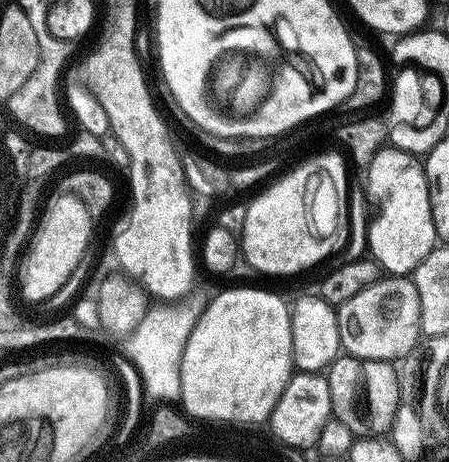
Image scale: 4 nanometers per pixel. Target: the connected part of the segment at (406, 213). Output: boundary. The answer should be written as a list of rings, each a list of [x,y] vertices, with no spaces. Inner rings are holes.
[[[384,145],[361,164],[361,171],[363,183],[379,214],[379,220],[372,225],[367,235],[366,254],[376,259],[388,272],[405,273],[417,265],[419,258],[429,250],[428,233],[423,227],[422,197],[416,164],[402,151]]]

